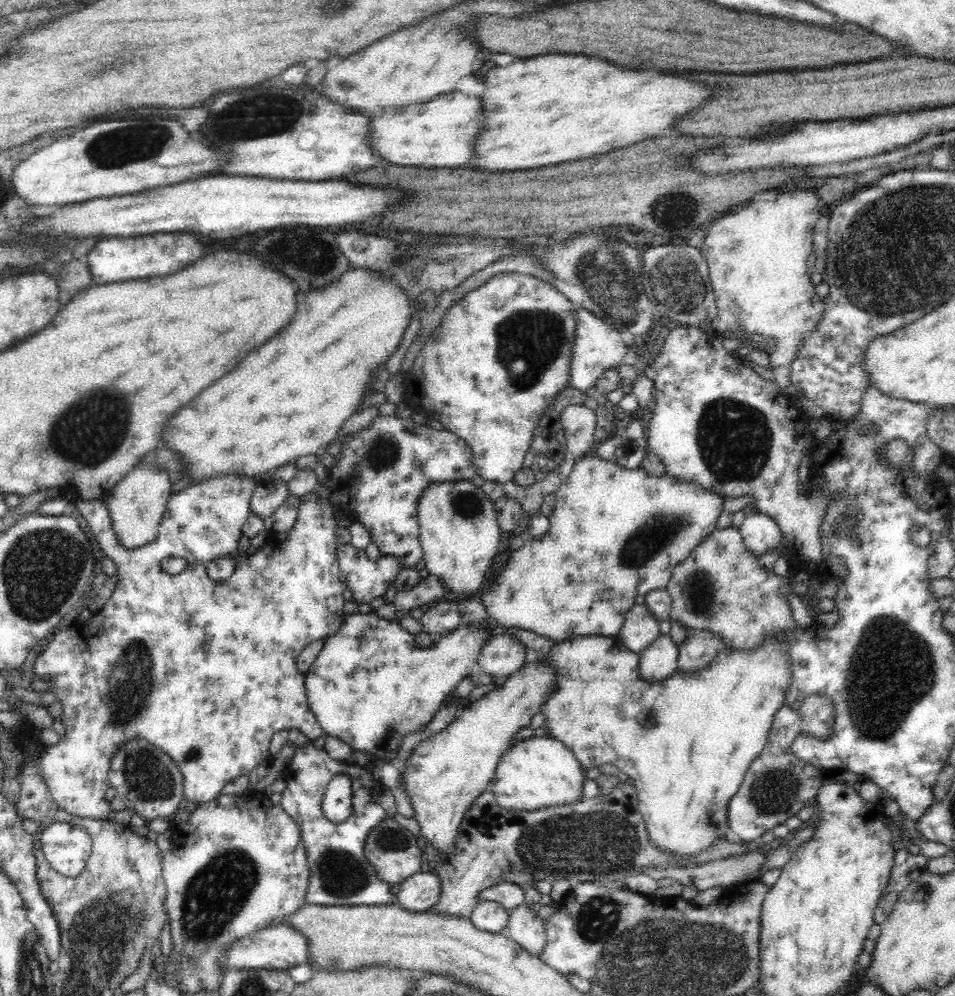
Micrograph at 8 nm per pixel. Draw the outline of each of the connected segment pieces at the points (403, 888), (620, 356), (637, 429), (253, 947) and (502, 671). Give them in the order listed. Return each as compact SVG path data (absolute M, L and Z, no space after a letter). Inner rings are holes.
M430 871L417 872L399 884L398 905L412 913L430 912L438 904L441 895L441 880Z
M574 307L574 342L570 350L570 372L566 387L574 387L578 390L586 390L595 386L596 380L612 368L624 363L626 356L626 344L620 339L620 333L606 322L600 320L596 314L586 310L585 307Z
M632 418L629 427L600 442L593 452L608 462L616 462L622 468L632 470L640 467L648 452L647 435L644 434L640 418Z
M283 923L269 929L253 933L249 937L241 938L235 942L223 958L224 971L228 968L268 968L276 970L289 969L290 967L306 964L309 960L309 942L300 930Z
M511 634L492 638L479 657L479 664L491 678L505 680L523 667L526 647Z

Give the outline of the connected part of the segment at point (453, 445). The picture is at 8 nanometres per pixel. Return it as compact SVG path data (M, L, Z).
M378 415L371 427L344 439L341 445L338 463L328 470L324 484L316 485L313 492L325 498L334 509L340 508L344 515L355 517L378 545L380 555L395 556L402 567L409 569L423 559L417 520L417 503L422 490L432 482L472 481L475 475L473 450L468 442L450 431L436 430L428 423L417 425L410 418L402 419L394 415Z

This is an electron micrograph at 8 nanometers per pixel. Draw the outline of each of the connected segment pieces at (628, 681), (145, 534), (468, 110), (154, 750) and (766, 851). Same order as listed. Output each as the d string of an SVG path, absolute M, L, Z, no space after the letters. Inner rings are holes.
M776 634L766 640L760 648L752 652L742 650L732 650L732 652L722 652L703 669L695 673L682 673L676 671L671 677L657 683L646 683L642 681L638 670L639 654L631 652L626 646L622 645L620 638L615 636L578 636L564 639L558 642L550 642L544 650L540 652L538 661L542 659L552 671L554 671L554 684L548 696L544 698L540 712L544 716L542 727L546 729L546 736L552 737L564 743L570 752L574 753L578 765L584 772L589 768L598 768L602 764L612 764L618 768L619 772L626 774L628 779L634 781L634 788L638 795L638 810L644 819L648 838L654 847L660 849L662 853L674 857L688 857L700 851L709 849L718 839L726 841L740 842L740 837L730 829L727 813L730 799L742 788L745 774L748 772L751 762L762 752L766 746L767 738L774 718L774 714L784 706L784 696L790 684L790 669L786 661L786 646L781 644Z
M136 465L106 496L105 504L118 543L138 550L158 538L170 495L175 491L168 473L152 465Z
M456 90L442 94L424 104L387 110L384 115L371 119L371 146L381 158L392 165L414 168L476 169L474 144L482 126L482 102L478 96L466 96ZM472 164L472 166L468 166Z
M134 736L124 747L114 750L107 778L109 785L116 790L117 796L125 802L125 808L134 809L136 819L171 819L184 803L183 778L178 765L169 754L139 736Z
M785 839L783 841L775 842L769 846L764 846L761 844L756 844L756 848L750 849L744 854L732 854L732 856L728 856L728 858L722 858L718 860L712 860L707 863L698 864L695 867L672 867L672 866L644 866L640 873L645 874L646 876L650 876L650 878L654 878L657 881L663 878L669 878L672 881L681 884L682 886L694 886L694 888L698 888L700 892L708 890L708 888L719 887L721 889L725 887L730 887L734 884L738 884L742 882L742 880L748 881L749 875L753 872L758 872L766 862L768 855L772 854L778 848L781 848L783 845L786 846Z

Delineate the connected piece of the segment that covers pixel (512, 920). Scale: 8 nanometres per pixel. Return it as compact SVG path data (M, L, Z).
M522 903L513 911L509 911L506 934L526 952L538 958L547 943L545 921L540 919L536 913L530 911L530 907L526 903Z

